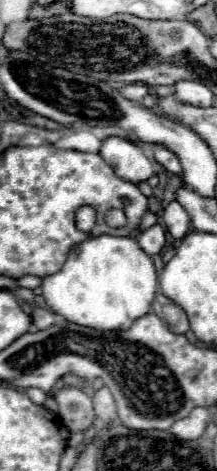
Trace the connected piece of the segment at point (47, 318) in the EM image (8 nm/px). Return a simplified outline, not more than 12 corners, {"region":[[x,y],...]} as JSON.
{"region":[[35,308],[31,318],[39,330],[55,322],[55,314],[47,308]]}

